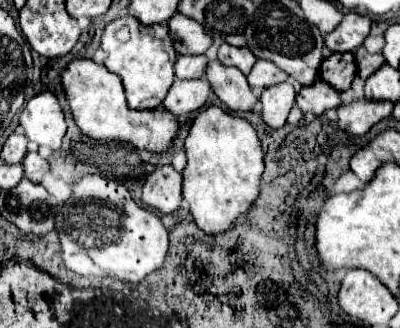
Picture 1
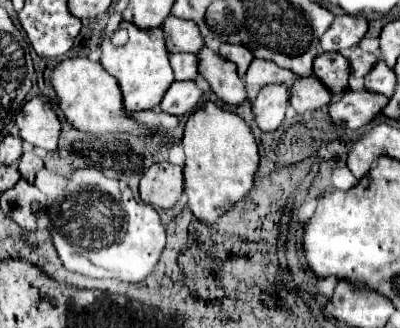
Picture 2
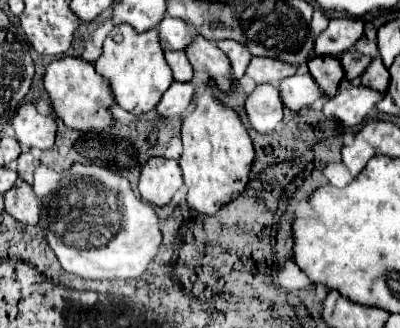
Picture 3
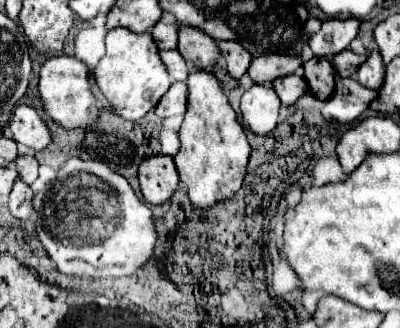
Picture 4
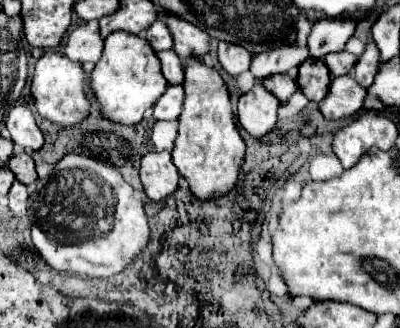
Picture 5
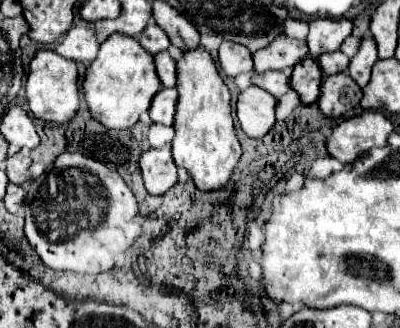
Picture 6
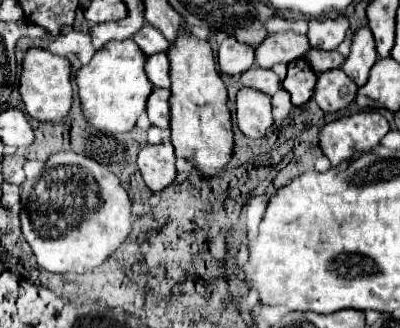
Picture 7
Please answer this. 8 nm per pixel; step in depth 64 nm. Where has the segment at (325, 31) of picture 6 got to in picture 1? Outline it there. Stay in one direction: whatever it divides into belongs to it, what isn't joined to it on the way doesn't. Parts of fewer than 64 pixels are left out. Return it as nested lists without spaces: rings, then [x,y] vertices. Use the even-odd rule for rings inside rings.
[[[348,12],[342,24],[334,32],[324,36],[324,44],[332,52],[354,52],[370,34],[370,24],[370,16]]]

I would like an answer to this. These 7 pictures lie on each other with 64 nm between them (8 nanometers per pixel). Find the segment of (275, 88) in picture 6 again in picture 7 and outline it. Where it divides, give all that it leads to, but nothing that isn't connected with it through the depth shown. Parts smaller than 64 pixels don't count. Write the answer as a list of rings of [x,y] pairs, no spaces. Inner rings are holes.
[[[262,68],[248,70],[242,74],[242,82],[244,82],[244,86],[256,88],[268,96],[274,96],[278,90],[282,90],[282,80],[272,70],[262,70]]]

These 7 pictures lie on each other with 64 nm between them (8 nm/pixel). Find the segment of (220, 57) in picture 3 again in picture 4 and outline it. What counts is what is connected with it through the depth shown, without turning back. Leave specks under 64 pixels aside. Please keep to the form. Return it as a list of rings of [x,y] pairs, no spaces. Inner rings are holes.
[[[180,28],[178,50],[194,70],[210,70],[220,62],[218,44],[204,32],[196,32],[196,28]]]

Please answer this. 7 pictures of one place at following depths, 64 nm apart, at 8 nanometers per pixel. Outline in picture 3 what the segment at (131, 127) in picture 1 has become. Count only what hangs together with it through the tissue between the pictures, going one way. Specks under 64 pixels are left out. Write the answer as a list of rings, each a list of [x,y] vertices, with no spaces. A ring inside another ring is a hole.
[[[66,56],[54,60],[44,74],[44,88],[50,94],[54,112],[64,120],[68,128],[74,130],[106,130],[112,126],[110,108],[116,104],[110,84],[104,76],[100,76],[92,62],[86,62],[78,56]]]

